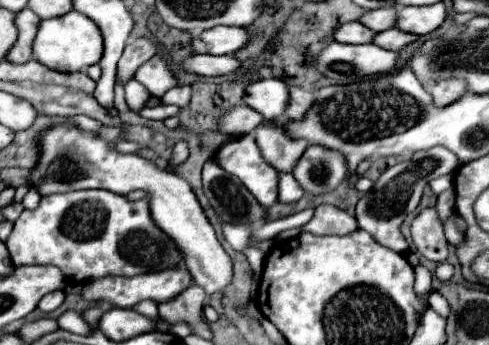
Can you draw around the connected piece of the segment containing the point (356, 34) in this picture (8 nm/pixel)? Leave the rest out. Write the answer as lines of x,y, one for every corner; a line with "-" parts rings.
346,22
334,32
334,40
344,44
368,44
372,36
372,30
364,28
360,22

